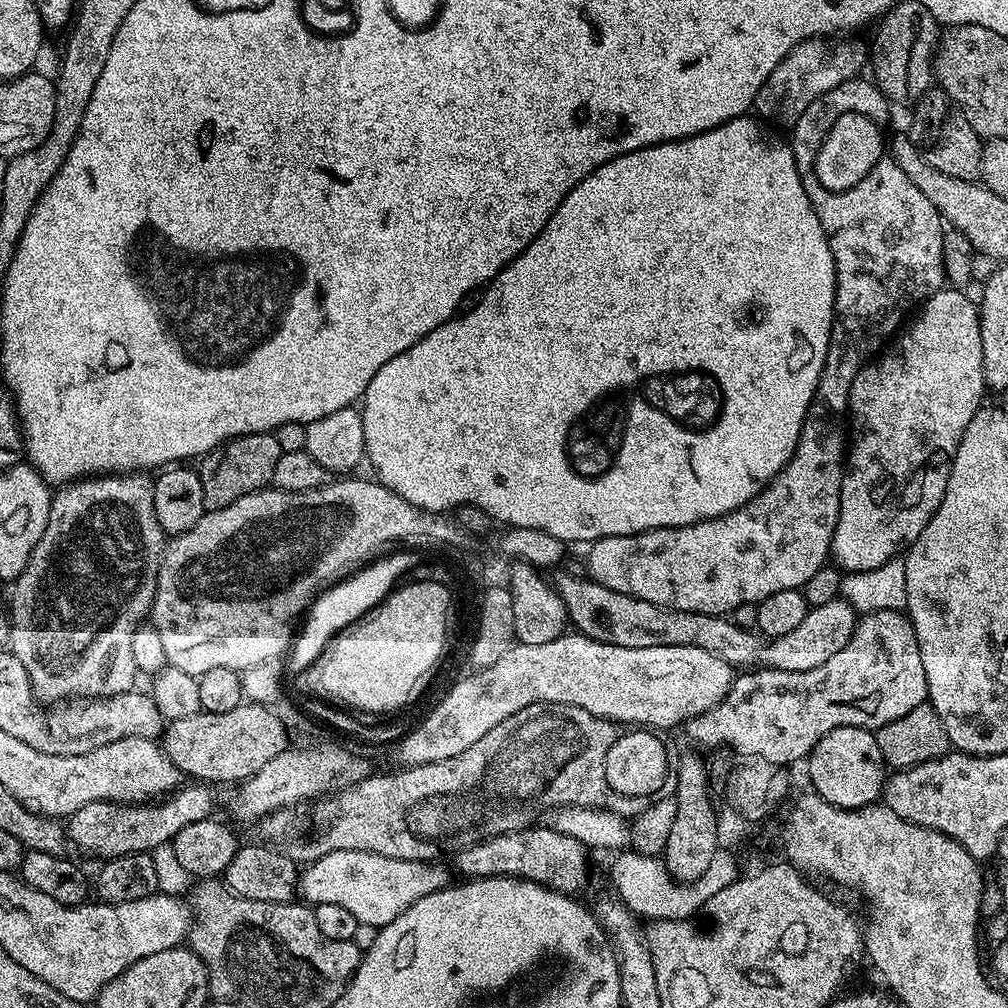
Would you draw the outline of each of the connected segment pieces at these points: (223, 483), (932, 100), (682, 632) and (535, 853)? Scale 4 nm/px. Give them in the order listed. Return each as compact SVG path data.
M271 432L235 436L233 440L218 445L213 452L209 452L199 461L202 498L207 511L222 510L222 506L230 506L230 502L251 492L261 492L263 488L272 484L274 466L278 466L278 458L282 451L278 437L279 435Z
M929 90L915 101L914 108L916 113L912 116L912 125L906 129L906 135L914 142L922 158L926 158L930 166L942 170L942 174L948 174L950 178L975 181L980 174L982 141L951 98L945 92Z
M559 572L555 573L556 577L551 577L550 583L562 598L571 627L576 627L573 629L579 635L603 644L631 648L696 646L698 650L706 650L722 658L722 662L731 664L736 670L755 665L764 652L765 641L752 628L742 628L731 619L663 608L654 602L642 602L642 598L634 598L630 594L618 594L618 590L610 590L583 575L571 576L568 572Z
M533 826L481 840L479 844L472 844L455 853L454 860L464 878L517 876L520 880L529 880L553 892L576 894L588 880L588 856L589 849L582 842L547 826Z

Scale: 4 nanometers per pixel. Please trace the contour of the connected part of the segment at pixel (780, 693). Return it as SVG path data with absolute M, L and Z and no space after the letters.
M878 610L861 615L850 642L846 642L838 654L826 658L822 666L814 666L814 670L783 672L760 666L755 670L741 671L733 679L726 698L706 710L706 714L685 720L682 731L688 735L690 743L697 744L692 745L697 749L733 748L740 758L791 766L795 760L807 758L830 730L842 726L875 730L902 718L902 714L910 714L910 710L922 706L927 698L926 669L922 666L922 654L918 650L918 638L911 620L903 611Z

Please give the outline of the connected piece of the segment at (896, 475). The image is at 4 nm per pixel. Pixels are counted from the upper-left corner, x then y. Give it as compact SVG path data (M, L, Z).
M945 286L933 294L929 300L924 301L919 311L915 313L915 316L917 315L916 321L912 325L909 323L899 333L895 343L879 358L865 364L864 369L854 378L852 389L850 390L848 410L850 413L850 428L851 431L852 428L856 431L857 440L853 444L851 441L850 451L846 456L846 471L844 481L842 482L842 490L840 491L838 526L834 530L832 551L830 553L834 564L836 560L837 566L844 568L840 570L843 570L845 573L874 570L886 562L897 559L918 538L918 534L922 534L922 530L926 530L926 522L930 522L930 518L936 513L942 498L946 494L946 482L950 478L952 459L962 442L962 434L966 430L966 426L970 426L970 418L974 418L974 414L980 411L982 407L980 399L983 398L984 392L986 393L984 367L982 366L980 310L977 301L975 299L971 300L966 293L968 292L961 290L959 287Z

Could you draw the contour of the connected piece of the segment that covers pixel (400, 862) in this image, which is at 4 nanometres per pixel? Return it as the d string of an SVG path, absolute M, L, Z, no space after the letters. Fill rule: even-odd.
M334 850L311 861L305 867L308 868L305 872L303 869L298 886L309 905L330 902L333 906L343 906L350 910L350 914L354 914L357 922L379 930L394 922L402 910L414 906L418 898L426 898L426 894L449 887L448 872L442 865L427 860L386 858L382 854L370 854L362 850Z

